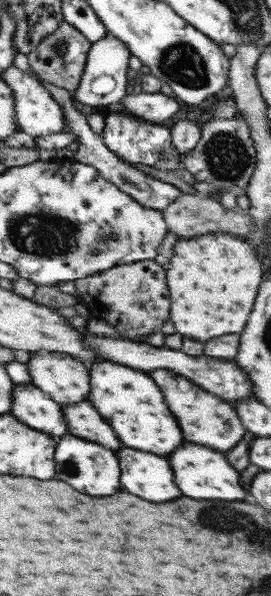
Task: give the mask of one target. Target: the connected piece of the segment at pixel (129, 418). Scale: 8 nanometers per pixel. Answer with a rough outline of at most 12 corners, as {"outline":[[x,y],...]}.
{"outline":[[90,366],[89,401],[124,447],[168,457],[186,442],[149,373]]}

